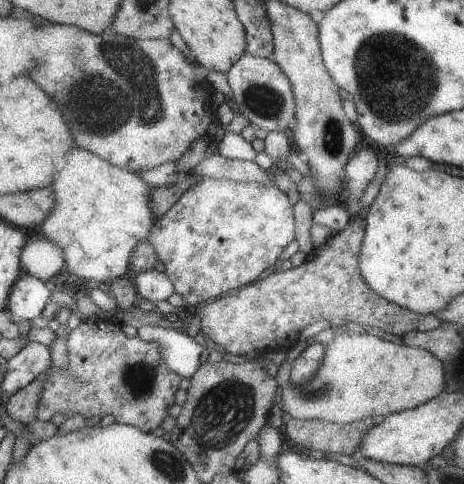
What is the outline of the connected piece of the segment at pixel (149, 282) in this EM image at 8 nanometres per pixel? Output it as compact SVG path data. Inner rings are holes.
M153 268L148 271L141 271L130 278L139 300L149 300L154 304L155 301L166 300L174 293L173 285L164 273L159 273Z

